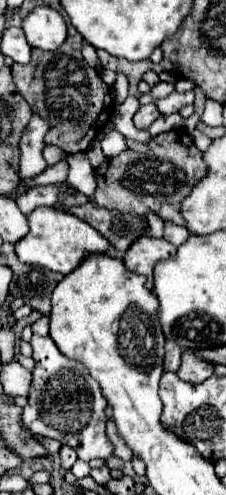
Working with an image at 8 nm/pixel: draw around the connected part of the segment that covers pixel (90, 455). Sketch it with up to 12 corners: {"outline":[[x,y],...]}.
{"outline":[[34,335],[36,367],[22,421],[110,457],[106,399],[80,363]]}

